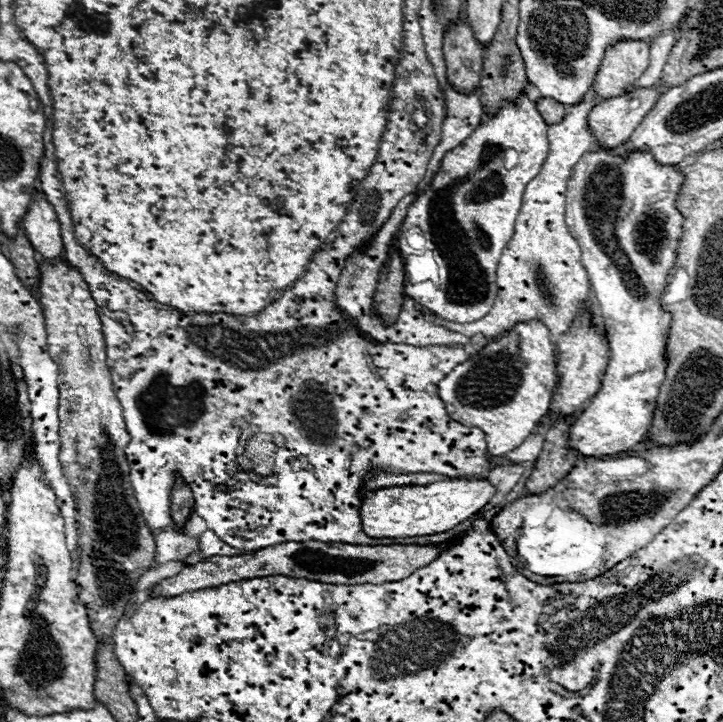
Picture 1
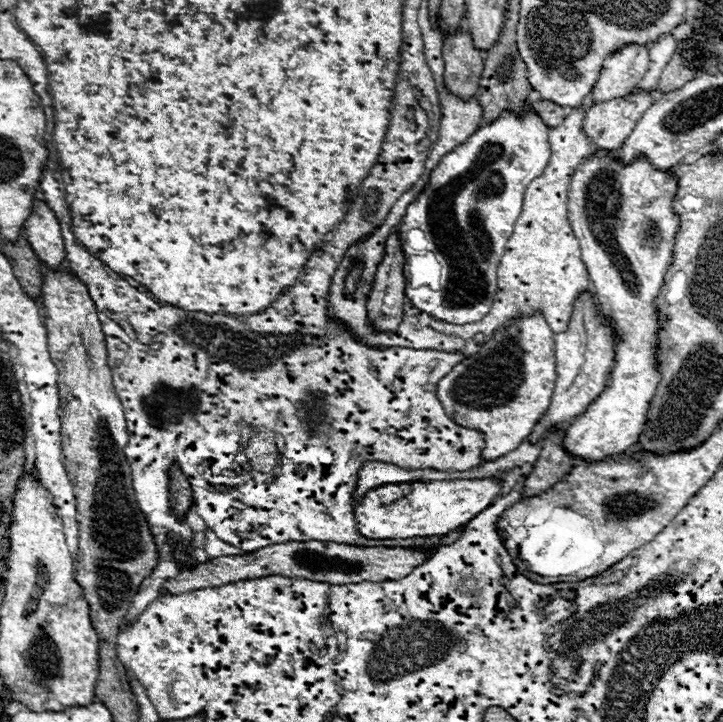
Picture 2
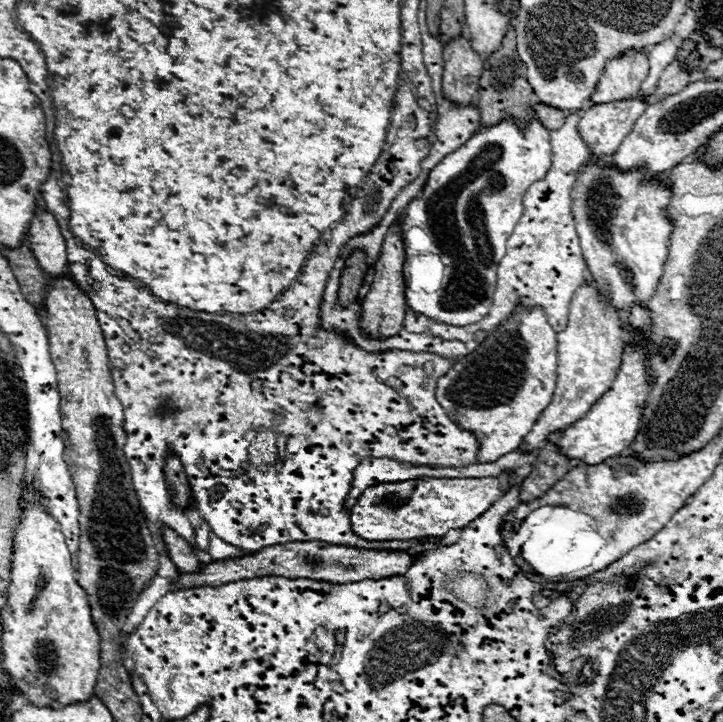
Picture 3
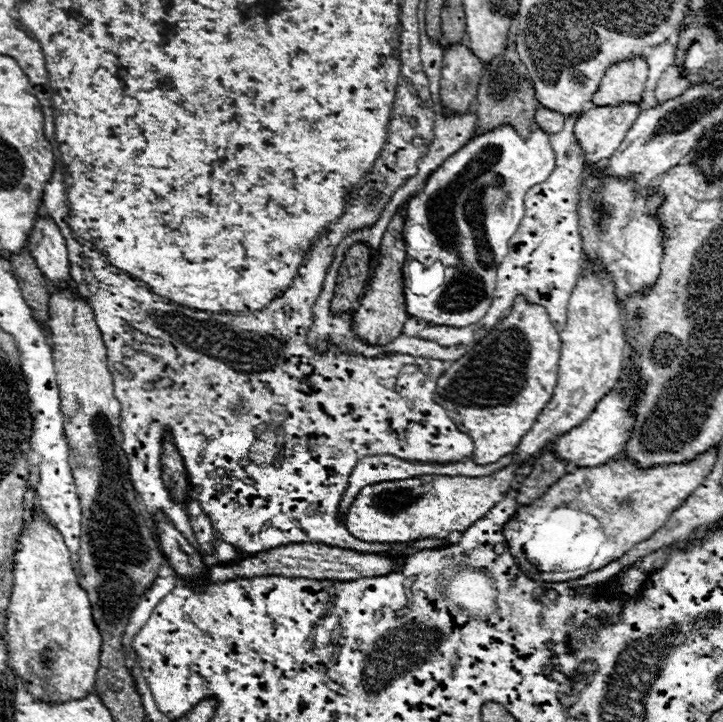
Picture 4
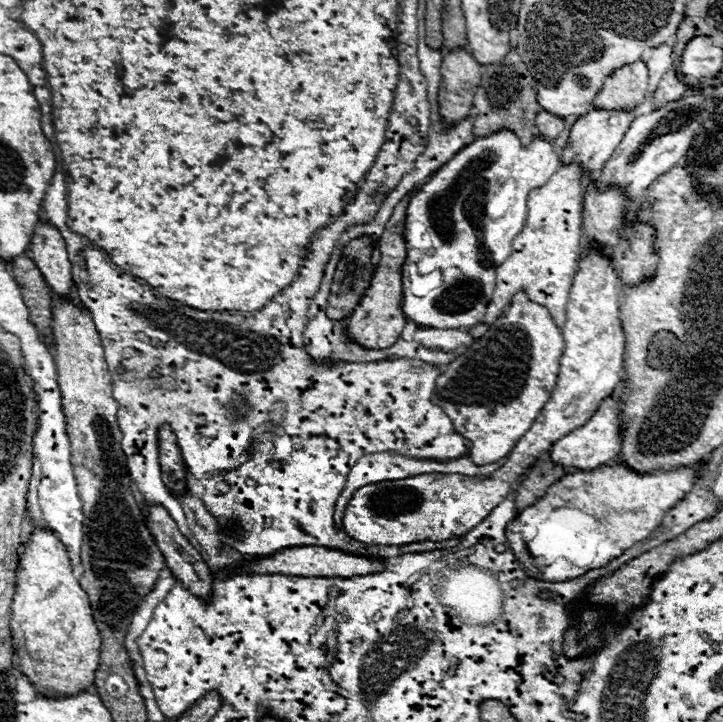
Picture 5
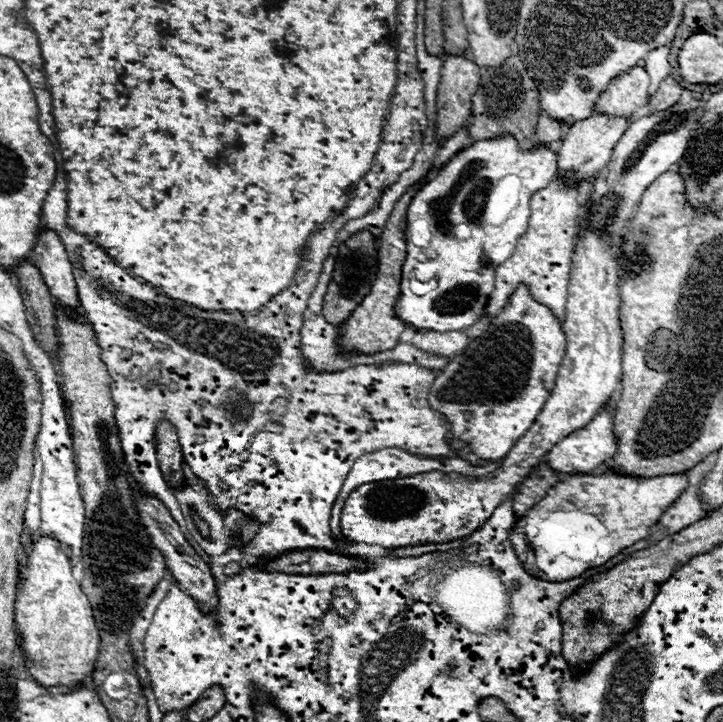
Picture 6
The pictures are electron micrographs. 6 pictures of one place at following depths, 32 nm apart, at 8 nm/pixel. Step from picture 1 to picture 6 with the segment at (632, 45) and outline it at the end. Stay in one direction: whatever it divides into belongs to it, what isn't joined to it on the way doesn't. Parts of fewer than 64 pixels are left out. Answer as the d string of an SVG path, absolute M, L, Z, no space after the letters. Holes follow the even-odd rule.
M630 68L622 78L610 84L610 90L602 94L598 106L594 108L600 114L614 114L624 118L634 118L636 110L648 102L650 78L644 68Z

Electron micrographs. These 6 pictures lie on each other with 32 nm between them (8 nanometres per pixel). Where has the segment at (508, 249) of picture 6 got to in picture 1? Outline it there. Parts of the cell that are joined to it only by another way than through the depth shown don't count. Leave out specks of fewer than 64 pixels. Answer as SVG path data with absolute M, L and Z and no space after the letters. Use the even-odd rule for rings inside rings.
M522 96L516 106L508 102L494 118L488 118L484 124L480 124L478 130L474 130L474 134L470 138L466 138L466 142L462 146L454 148L450 154L446 154L442 158L440 170L434 174L428 188L424 192L420 192L418 198L408 206L408 214L400 226L400 250L404 256L432 250L436 254L436 262L440 264L440 278L442 278L440 288L434 288L430 282L416 284L416 286L412 286L412 284L404 286L406 294L422 310L426 310L438 318L458 322L458 324L474 322L488 314L488 310L494 304L496 290L498 290L496 266L504 252L504 246L508 244L508 240L514 234L514 222L516 222L516 218L520 214L520 206L522 206L522 194L524 194L528 182L540 174L540 170L548 158L548 152L550 152L546 130L548 130L548 124L542 120L542 116L538 114L532 100ZM509 151L518 152L518 164L516 164L516 160L507 160L512 159L514 153L507 155Z

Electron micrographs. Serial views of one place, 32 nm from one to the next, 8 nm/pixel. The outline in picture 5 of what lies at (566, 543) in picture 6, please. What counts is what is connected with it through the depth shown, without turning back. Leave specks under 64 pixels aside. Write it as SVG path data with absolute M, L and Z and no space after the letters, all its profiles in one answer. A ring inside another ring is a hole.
M602 466L588 472L576 470L574 474L566 474L560 482L550 486L534 506L526 508L514 518L506 530L510 548L514 548L514 556L530 578L546 582L564 582L578 578L592 568L602 568L636 542L646 540L662 522L664 514L692 488L694 472L696 466L654 474L634 474L624 466Z

